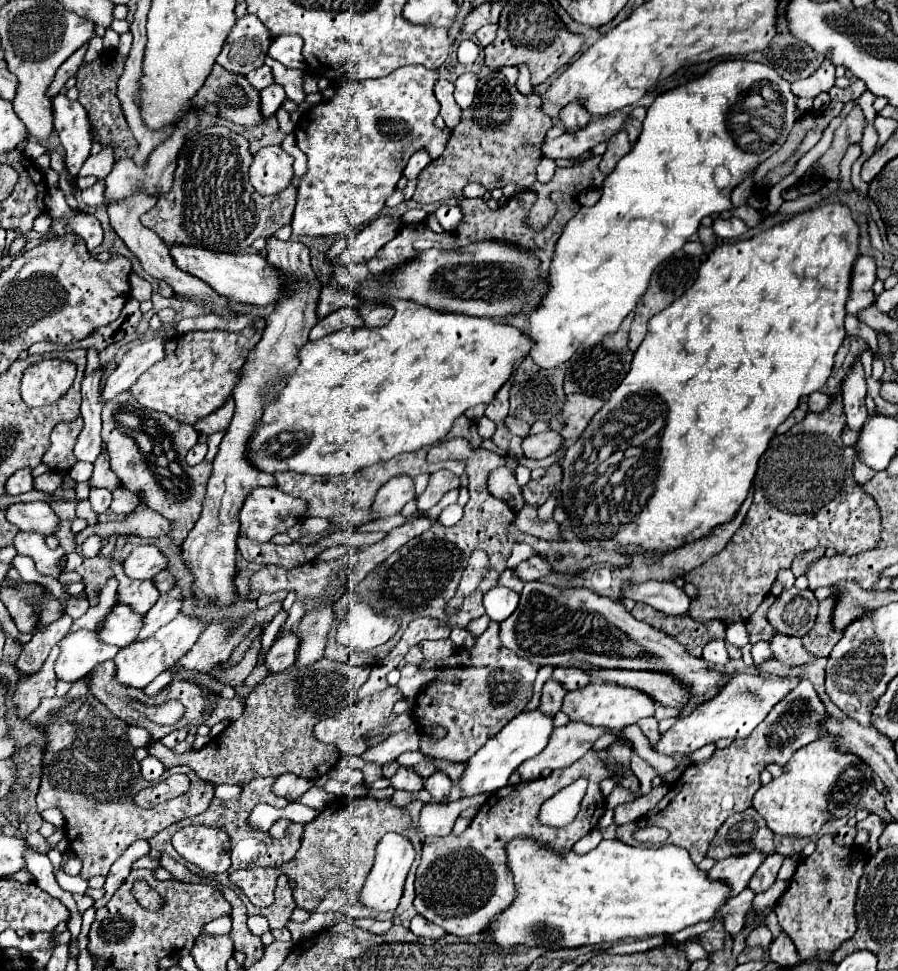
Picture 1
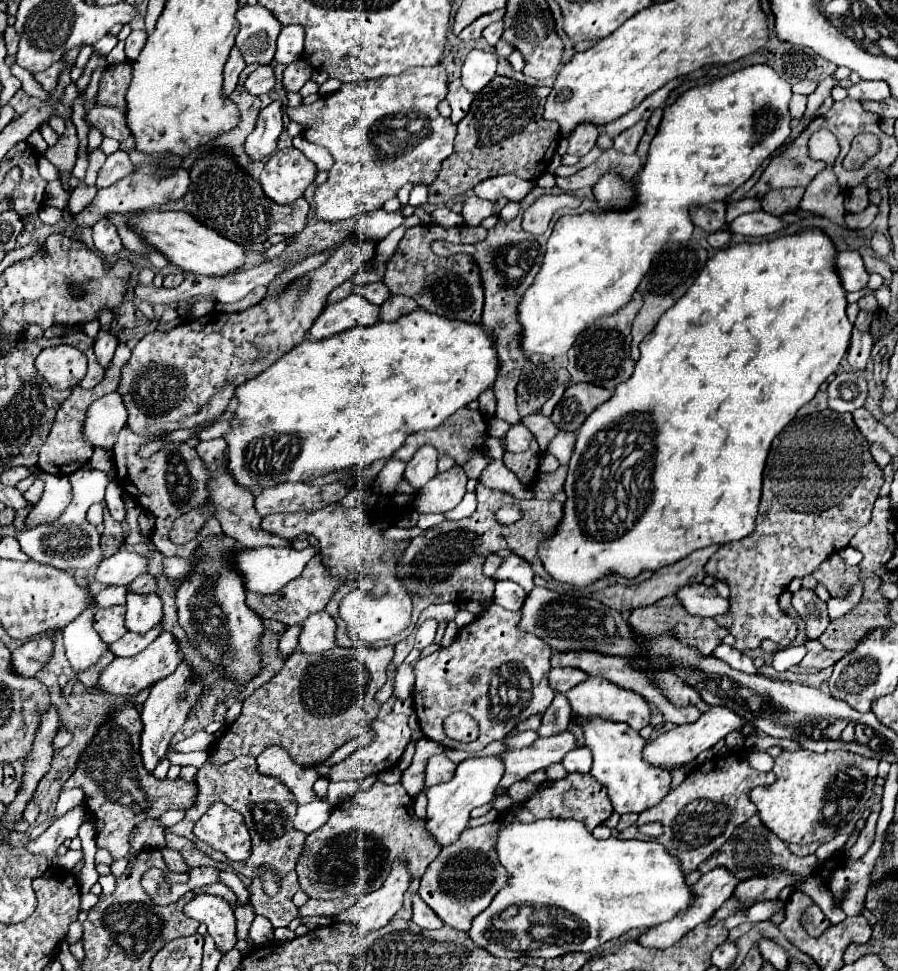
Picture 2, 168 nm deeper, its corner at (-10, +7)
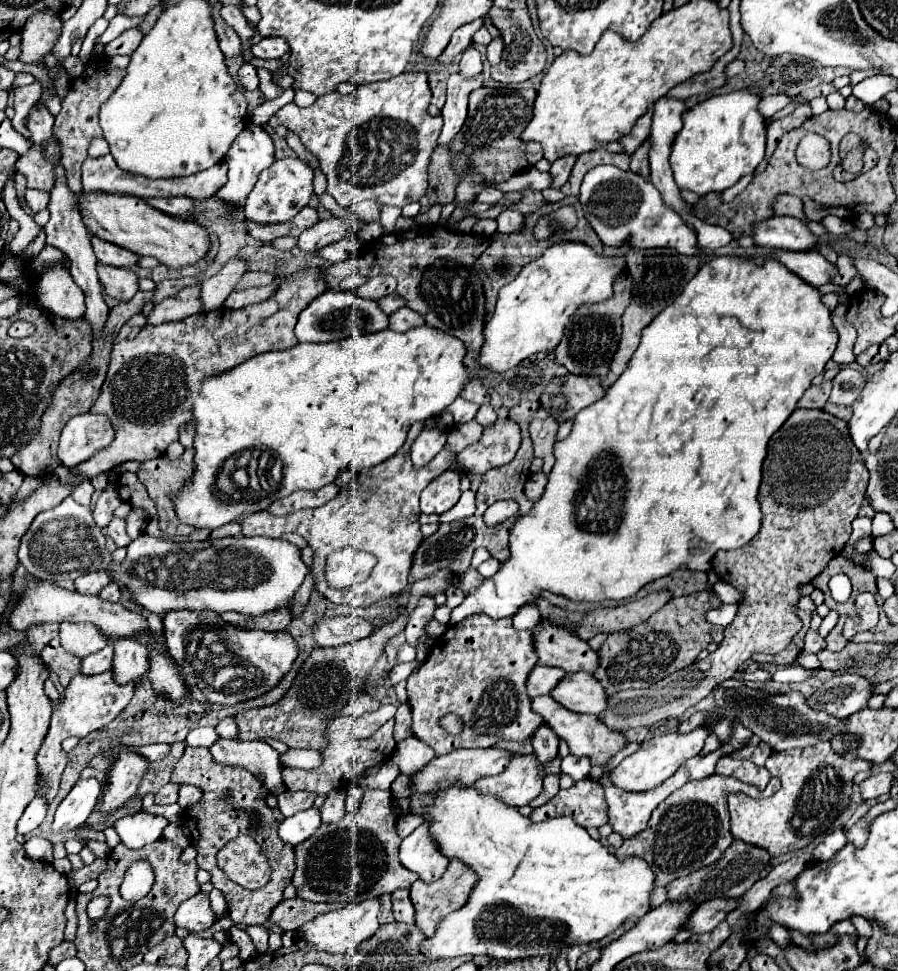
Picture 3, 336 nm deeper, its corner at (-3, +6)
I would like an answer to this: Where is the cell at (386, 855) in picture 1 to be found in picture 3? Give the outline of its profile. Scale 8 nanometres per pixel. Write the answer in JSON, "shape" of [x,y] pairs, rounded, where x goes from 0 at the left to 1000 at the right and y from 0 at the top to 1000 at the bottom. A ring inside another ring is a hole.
{"shape":[[[409,926],[404,930],[384,932],[371,940],[357,942],[335,955],[335,965],[342,969],[344,975],[364,981],[384,981],[389,977],[398,977],[404,969],[409,969],[422,957],[422,926]]]}

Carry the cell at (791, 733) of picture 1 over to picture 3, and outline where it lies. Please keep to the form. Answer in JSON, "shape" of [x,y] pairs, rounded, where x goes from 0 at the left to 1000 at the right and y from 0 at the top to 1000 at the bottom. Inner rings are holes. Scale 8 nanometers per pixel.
{"shape":[[[792,798],[787,802],[765,806],[756,811],[745,823],[741,823],[732,831],[732,835],[727,835],[720,856],[716,856],[716,860],[709,860],[707,864],[694,866],[692,874],[687,874],[685,881],[692,887],[698,883],[718,885],[729,899],[729,913],[738,913],[752,907],[754,903],[763,903],[781,893],[801,887],[807,874],[816,868],[812,856],[812,835],[810,835],[810,819],[814,815],[827,815],[839,823],[859,821],[861,817],[867,815],[867,802],[860,800],[852,815],[845,815],[843,811],[823,806],[821,802],[805,798]]]}

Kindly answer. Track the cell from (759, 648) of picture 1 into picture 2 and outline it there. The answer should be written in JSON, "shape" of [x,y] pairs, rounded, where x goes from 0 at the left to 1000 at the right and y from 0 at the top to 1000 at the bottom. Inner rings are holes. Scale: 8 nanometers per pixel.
{"shape":[[[878,665],[878,667],[871,667],[871,669],[864,669],[860,674],[860,686],[866,690],[866,692],[873,692],[873,690],[880,690],[884,684],[889,684],[898,674],[898,667],[895,665]]]}

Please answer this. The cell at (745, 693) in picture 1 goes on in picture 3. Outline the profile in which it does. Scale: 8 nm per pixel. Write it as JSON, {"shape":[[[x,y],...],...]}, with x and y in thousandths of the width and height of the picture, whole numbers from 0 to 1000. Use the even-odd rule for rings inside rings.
{"shape":[[[774,751],[772,755],[756,757],[756,755],[741,755],[741,757],[729,757],[720,763],[714,765],[714,769],[700,778],[698,782],[692,784],[689,790],[680,794],[680,806],[694,815],[723,815],[734,811],[743,800],[747,800],[765,782],[778,778],[783,763],[787,759],[785,751]]]}

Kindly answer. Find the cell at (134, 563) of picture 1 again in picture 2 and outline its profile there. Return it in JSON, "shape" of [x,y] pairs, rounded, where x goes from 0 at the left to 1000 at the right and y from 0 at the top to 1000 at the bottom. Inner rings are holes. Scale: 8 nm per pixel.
{"shape":[[[134,566],[122,575],[116,575],[105,591],[105,595],[118,604],[143,604],[149,599],[156,591],[165,589],[167,575]]]}

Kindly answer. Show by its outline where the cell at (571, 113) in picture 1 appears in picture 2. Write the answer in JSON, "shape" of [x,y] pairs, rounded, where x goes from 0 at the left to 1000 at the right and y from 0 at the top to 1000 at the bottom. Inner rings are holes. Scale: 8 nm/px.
{"shape":[[[653,126],[641,130],[633,140],[633,144],[635,144],[633,159],[639,159],[639,161],[655,159],[663,150],[666,138],[665,130],[661,128]]]}

